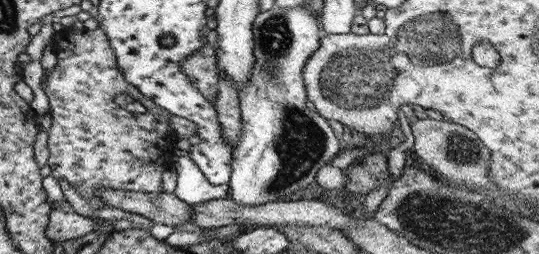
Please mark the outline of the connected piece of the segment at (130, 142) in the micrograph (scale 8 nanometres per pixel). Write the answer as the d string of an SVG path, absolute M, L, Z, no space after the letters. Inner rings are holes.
M71 26L62 28L52 35L55 49L55 65L47 70L43 93L48 99L48 113L51 115L51 126L47 131L46 165L50 166L53 179L65 179L80 198L83 198L91 211L103 209L103 203L95 197L95 192L103 187L129 192L162 193L161 173L172 163L172 141L177 138L170 128L168 117L172 114L161 109L139 93L130 83L125 81L116 64L116 55L111 49L108 37L101 28L94 30L74 30ZM117 94L127 95L138 101L146 112L135 114L125 110L114 102Z

